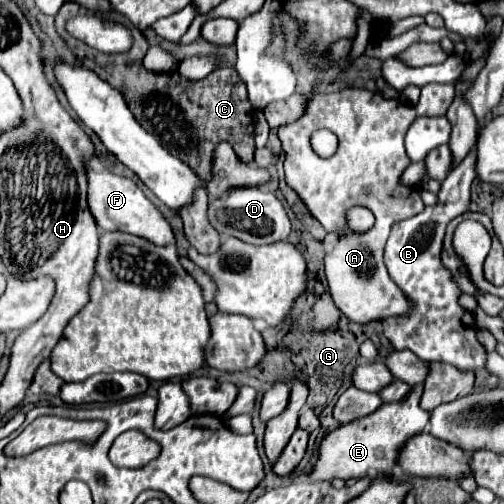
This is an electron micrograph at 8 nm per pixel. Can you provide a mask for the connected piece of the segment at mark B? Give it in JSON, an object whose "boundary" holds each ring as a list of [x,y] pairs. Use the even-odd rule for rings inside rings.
{"boundary":[[[476,144],[468,152],[468,158],[460,162],[450,176],[442,182],[438,204],[426,206],[420,214],[400,220],[392,226],[384,262],[390,278],[400,286],[406,298],[412,302],[412,310],[400,318],[386,318],[382,332],[394,346],[394,350],[412,350],[416,356],[428,362],[446,362],[458,370],[472,370],[476,374],[476,388],[496,388],[500,378],[486,368],[486,350],[478,342],[476,320],[472,312],[466,312],[458,298],[460,288],[456,286],[452,272],[442,264],[440,252],[444,244],[444,230],[448,222],[470,208],[470,186],[476,178]]]}

